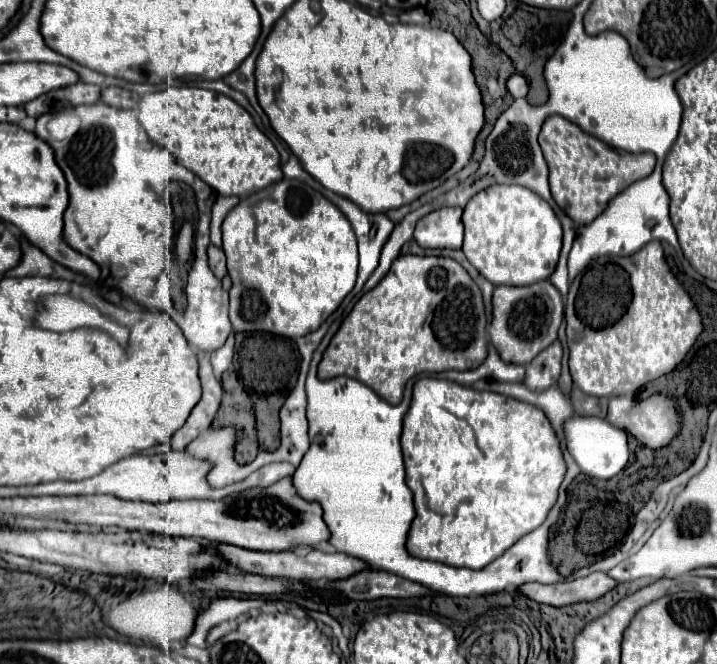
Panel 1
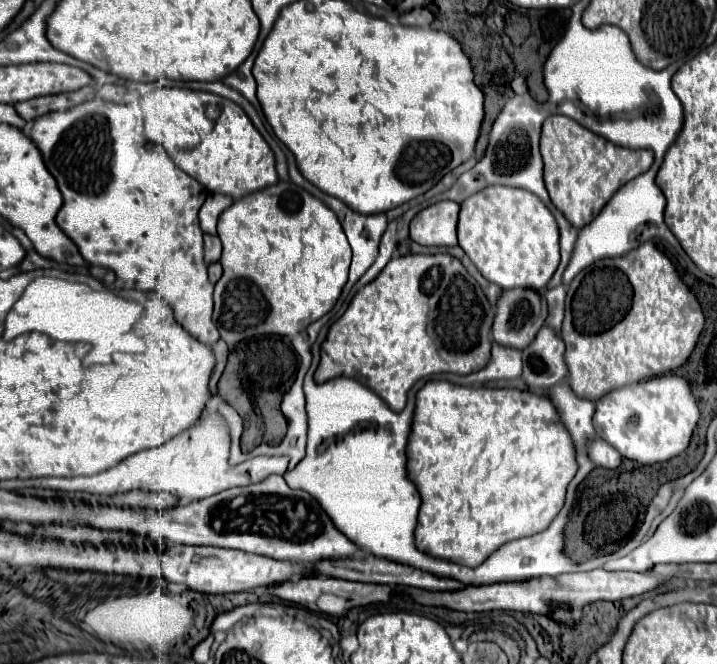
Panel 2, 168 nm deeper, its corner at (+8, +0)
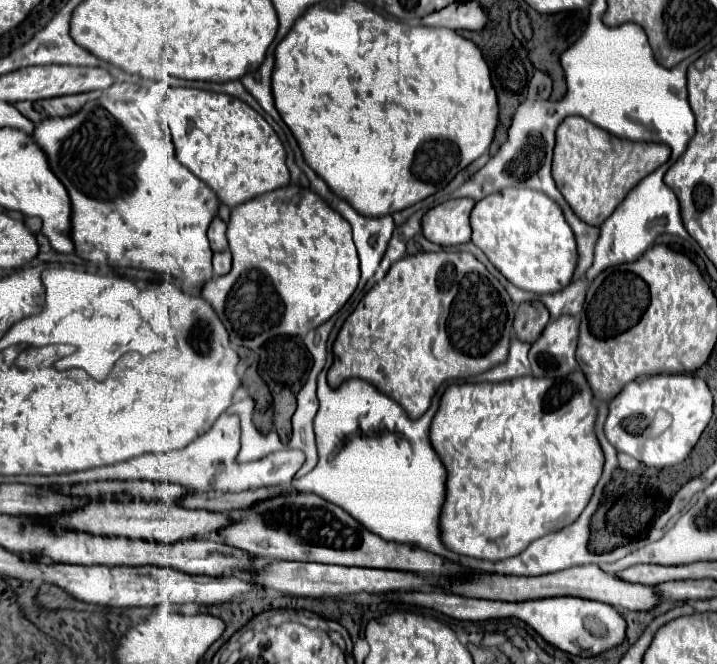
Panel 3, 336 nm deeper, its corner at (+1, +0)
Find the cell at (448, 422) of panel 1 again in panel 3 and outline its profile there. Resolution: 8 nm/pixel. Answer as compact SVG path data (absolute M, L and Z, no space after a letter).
M581 369L563 377L563 397L561 379L531 375L501 383L447 387L431 423L431 443L449 473L447 499L441 511L441 539L447 549L467 557L501 561L519 555L531 541L575 523L583 507L587 507L605 463L593 431L595 419L593 391Z

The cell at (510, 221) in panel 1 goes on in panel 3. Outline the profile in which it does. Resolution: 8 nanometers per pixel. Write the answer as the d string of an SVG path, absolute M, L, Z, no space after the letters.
M503 189L477 201L471 211L473 243L519 289L531 293L557 293L573 279L579 255L575 235L561 207L545 193L533 189Z

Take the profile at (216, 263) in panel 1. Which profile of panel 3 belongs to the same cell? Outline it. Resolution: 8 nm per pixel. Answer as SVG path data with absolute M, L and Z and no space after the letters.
M215 217L211 221L211 227L209 227L209 241L211 241L211 249L213 251L225 251L227 249L227 237L225 237L225 231L227 231L227 223L219 217Z

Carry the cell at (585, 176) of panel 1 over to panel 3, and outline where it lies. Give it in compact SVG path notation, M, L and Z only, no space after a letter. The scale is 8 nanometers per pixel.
M567 117L557 129L553 179L579 219L589 225L601 225L617 209L625 195L643 177L663 165L669 155L671 149L663 143L619 139L583 117Z

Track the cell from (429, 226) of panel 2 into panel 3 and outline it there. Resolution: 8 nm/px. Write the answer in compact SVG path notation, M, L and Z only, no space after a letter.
M449 199L423 217L423 233L429 241L439 245L461 245L471 241L469 215L475 207L475 199Z

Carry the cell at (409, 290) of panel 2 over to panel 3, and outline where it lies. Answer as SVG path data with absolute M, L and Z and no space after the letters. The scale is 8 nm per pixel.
M417 253L417 255L409 255L397 263L391 265L391 269L387 271L387 275L359 301L357 309L347 317L347 321L343 323L335 343L333 343L333 355L335 355L335 361L327 373L327 379L329 379L329 385L331 387L339 387L345 379L351 379L351 377L359 377L359 379L365 379L369 381L373 387L377 387L379 391L383 391L387 397L395 399L411 419L419 419L431 405L431 399L435 395L435 391L441 387L443 381L451 379L451 377L473 377L473 375L479 375L481 371L487 371L499 363L503 363L507 359L507 349L509 349L509 341L511 341L511 333L513 333L513 319L515 319L515 303L511 301L509 293L505 291L505 287L499 283L499 279L495 275L491 275L487 271L487 267L471 253Z

